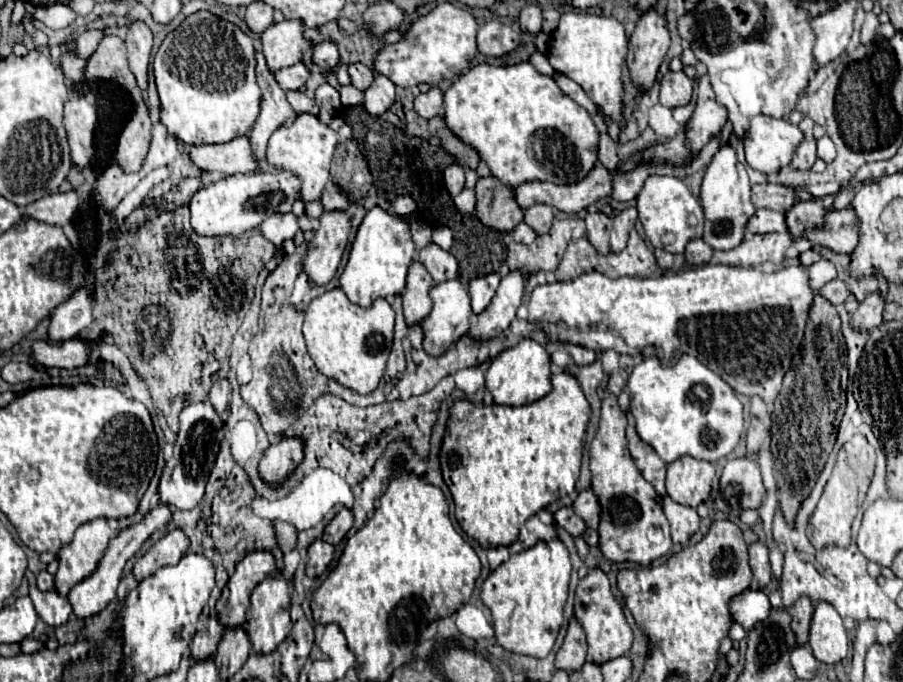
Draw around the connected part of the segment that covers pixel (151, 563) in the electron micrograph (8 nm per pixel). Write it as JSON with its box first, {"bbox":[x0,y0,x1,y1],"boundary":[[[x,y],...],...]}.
{"bbox":[134,529,188,581],"boundary":[[[174,529],[170,533],[166,533],[160,541],[156,541],[150,551],[146,555],[142,555],[136,563],[134,563],[134,577],[140,581],[144,579],[146,575],[152,575],[158,567],[164,567],[164,565],[176,565],[182,555],[188,553],[188,537],[180,531],[180,529]]]}

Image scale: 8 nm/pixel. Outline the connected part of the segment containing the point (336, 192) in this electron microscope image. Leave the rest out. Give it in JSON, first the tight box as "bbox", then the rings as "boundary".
{"bbox":[320,185,354,211],"boundary":[[[333,185],[327,192],[323,192],[320,202],[324,211],[347,210],[354,204],[336,185]]]}

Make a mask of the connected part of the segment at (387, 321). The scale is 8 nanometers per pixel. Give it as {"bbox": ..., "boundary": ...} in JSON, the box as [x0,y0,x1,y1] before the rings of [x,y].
{"bbox":[302,287,394,395],"boundary":[[[338,287],[326,291],[308,305],[302,327],[308,353],[318,371],[360,395],[368,395],[378,387],[392,349],[392,331],[394,311],[386,299],[378,297],[364,309],[348,301],[346,293]]]}

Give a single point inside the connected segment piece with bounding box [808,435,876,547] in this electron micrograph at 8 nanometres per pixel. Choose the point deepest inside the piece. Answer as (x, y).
(830, 523)

